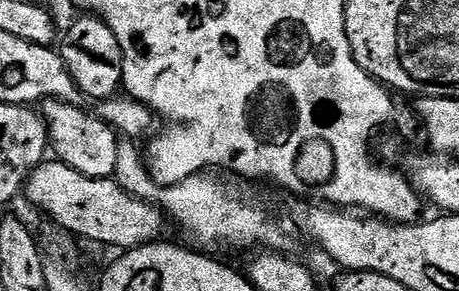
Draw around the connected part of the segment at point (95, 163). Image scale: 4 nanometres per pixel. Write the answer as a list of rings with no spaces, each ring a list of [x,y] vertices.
[[[47,99],[41,104],[40,114],[46,122],[46,133],[49,146],[52,148],[61,162],[66,163],[72,169],[84,173],[84,177],[93,179],[109,179],[116,169],[116,157],[118,156],[119,134],[105,123],[97,114],[89,115],[81,111],[81,106],[65,103],[59,99]]]

